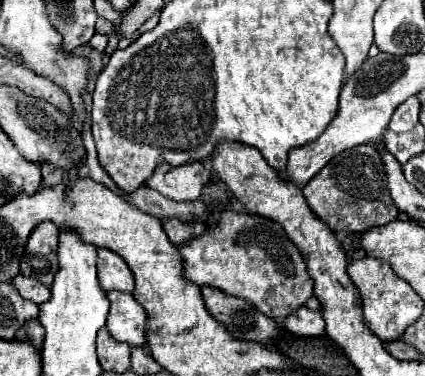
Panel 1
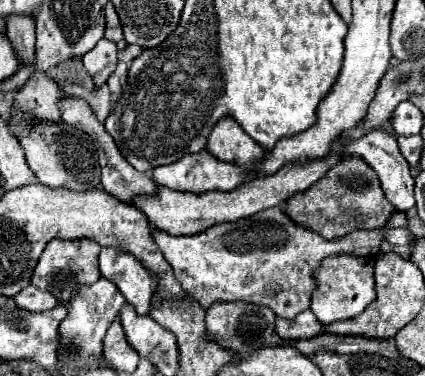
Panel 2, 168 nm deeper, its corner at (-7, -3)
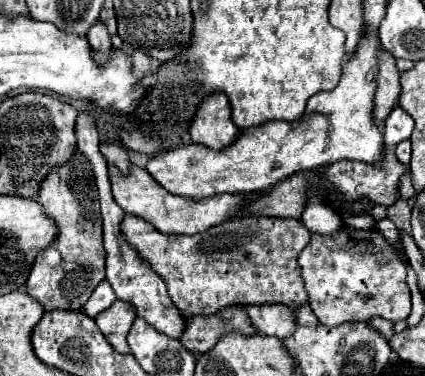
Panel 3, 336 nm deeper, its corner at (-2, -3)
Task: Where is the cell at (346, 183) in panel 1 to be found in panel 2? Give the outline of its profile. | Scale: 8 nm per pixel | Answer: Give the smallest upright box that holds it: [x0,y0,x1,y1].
[286,156,396,240]

